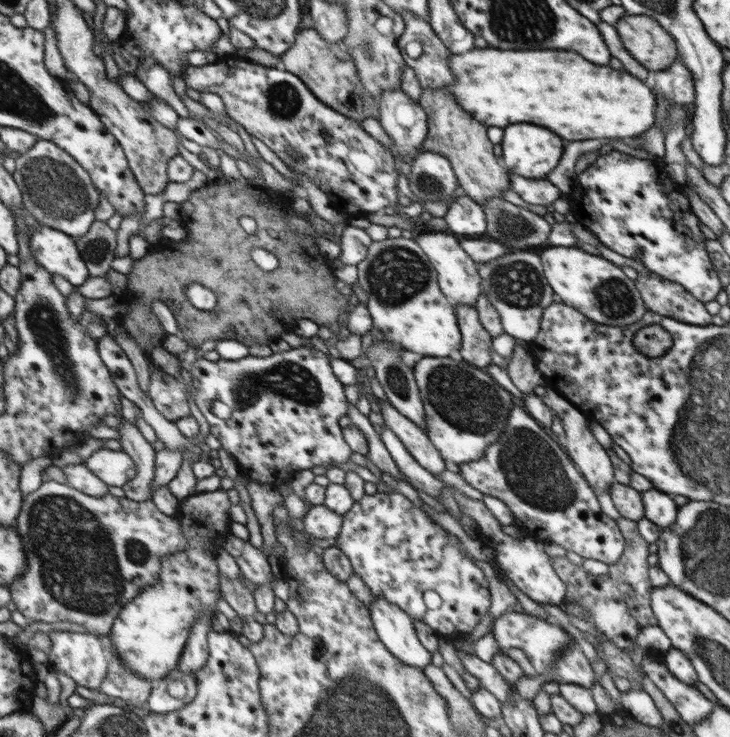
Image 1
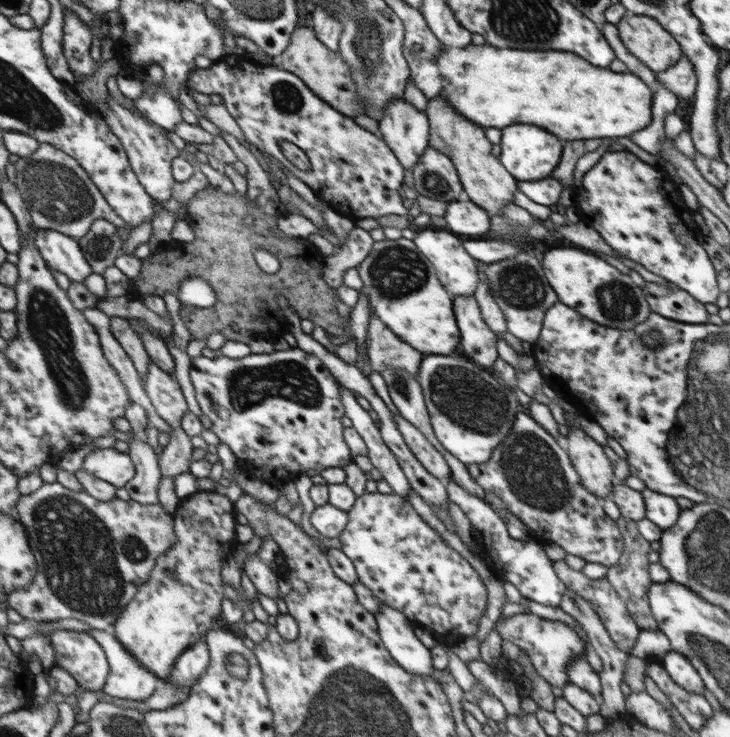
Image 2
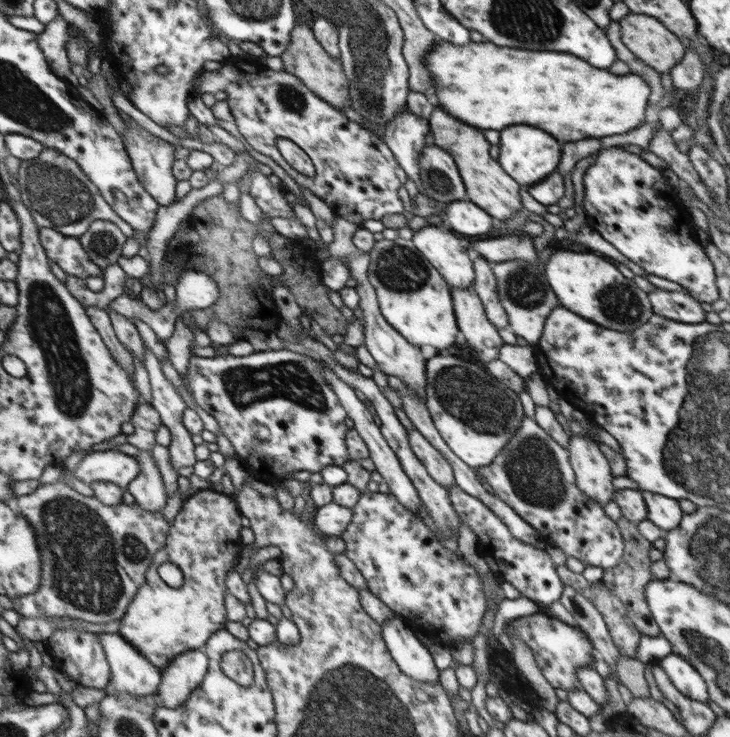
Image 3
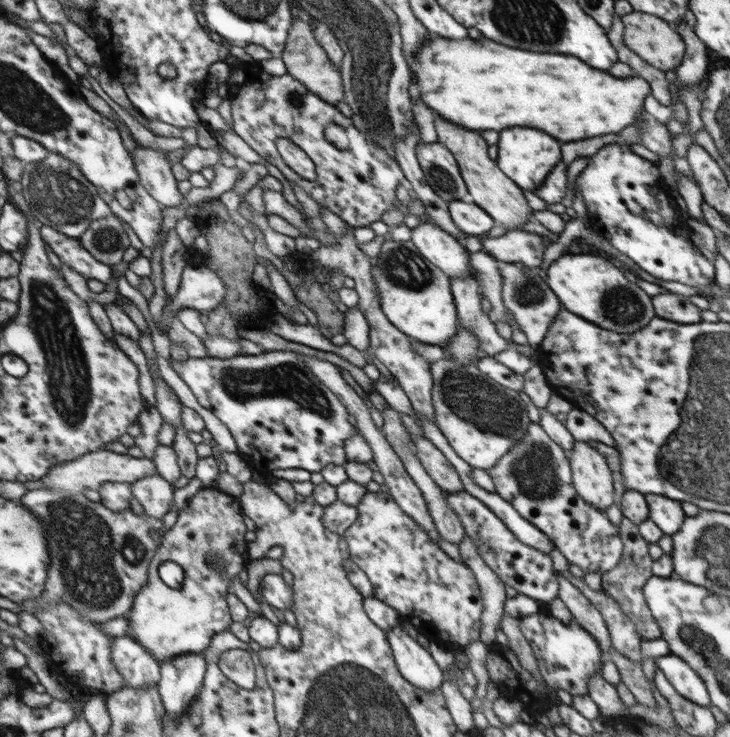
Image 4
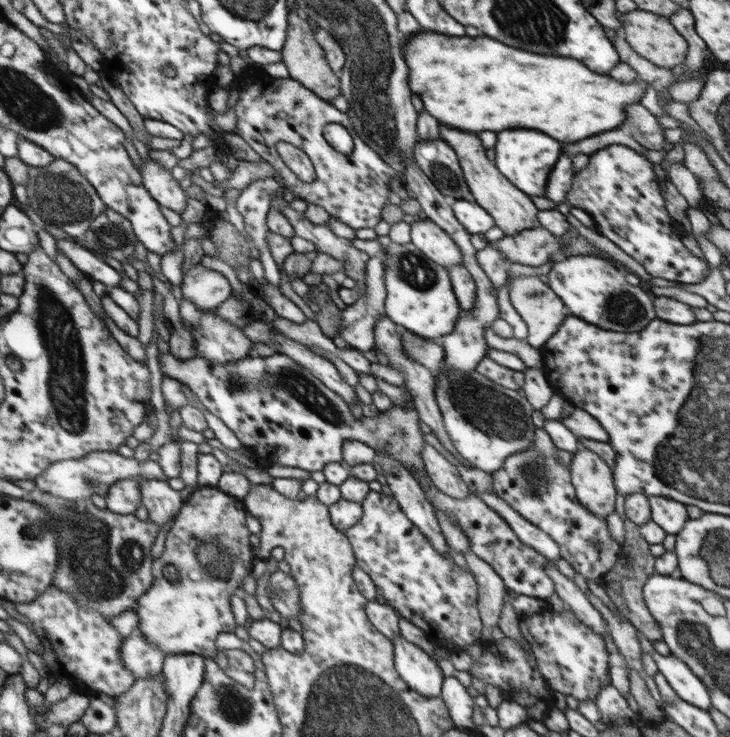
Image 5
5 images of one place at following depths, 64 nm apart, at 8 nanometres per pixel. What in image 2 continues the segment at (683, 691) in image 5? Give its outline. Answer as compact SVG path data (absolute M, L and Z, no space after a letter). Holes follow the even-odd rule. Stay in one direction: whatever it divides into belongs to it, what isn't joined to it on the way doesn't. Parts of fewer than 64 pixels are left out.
M671 650L659 661L679 686L682 686L687 692L703 695L705 684L698 671L684 655Z

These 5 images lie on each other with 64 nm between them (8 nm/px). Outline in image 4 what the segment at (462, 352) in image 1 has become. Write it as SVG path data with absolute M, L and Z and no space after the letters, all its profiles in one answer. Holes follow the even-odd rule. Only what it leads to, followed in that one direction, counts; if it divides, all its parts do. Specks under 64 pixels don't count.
M474 276L451 280L451 292L458 312L459 326L474 334L474 338L478 340L478 349L486 352L486 357L494 357L514 345L513 340L506 340L498 334L495 323L482 309L479 284Z

